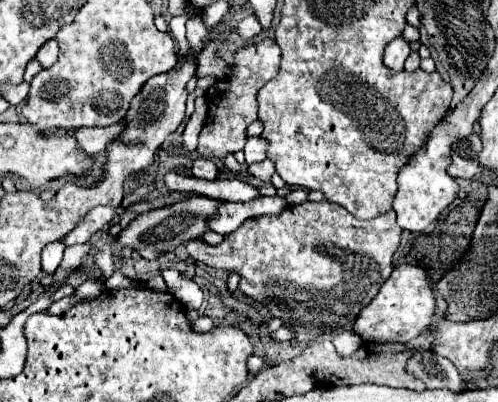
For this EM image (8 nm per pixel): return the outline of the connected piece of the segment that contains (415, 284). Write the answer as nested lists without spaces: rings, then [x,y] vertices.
[[[400,265],[384,281],[378,295],[370,301],[370,305],[366,305],[360,311],[354,323],[354,331],[364,341],[408,343],[420,333],[428,331],[434,319],[434,311],[436,311],[436,297],[426,271],[420,265]]]

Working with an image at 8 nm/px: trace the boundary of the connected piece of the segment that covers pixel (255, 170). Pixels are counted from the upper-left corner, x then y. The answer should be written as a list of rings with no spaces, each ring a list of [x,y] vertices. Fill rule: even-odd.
[[[264,159],[262,163],[250,165],[248,167],[248,173],[254,175],[256,179],[260,179],[260,181],[270,181],[270,177],[274,175],[274,167],[272,167],[272,163],[268,159]]]

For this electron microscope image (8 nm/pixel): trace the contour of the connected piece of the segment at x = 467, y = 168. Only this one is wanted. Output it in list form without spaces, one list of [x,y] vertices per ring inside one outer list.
[[[472,133],[466,139],[460,139],[452,147],[452,165],[448,167],[448,173],[456,179],[472,179],[472,177],[480,175],[482,167],[476,159],[480,149],[482,149],[482,143],[476,133]]]

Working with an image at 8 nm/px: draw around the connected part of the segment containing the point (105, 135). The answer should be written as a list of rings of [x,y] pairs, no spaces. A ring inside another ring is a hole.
[[[114,123],[108,127],[100,127],[100,129],[78,127],[78,129],[72,129],[72,137],[78,141],[82,151],[96,155],[96,153],[104,151],[106,145],[120,135],[120,131],[122,131],[122,123]]]

